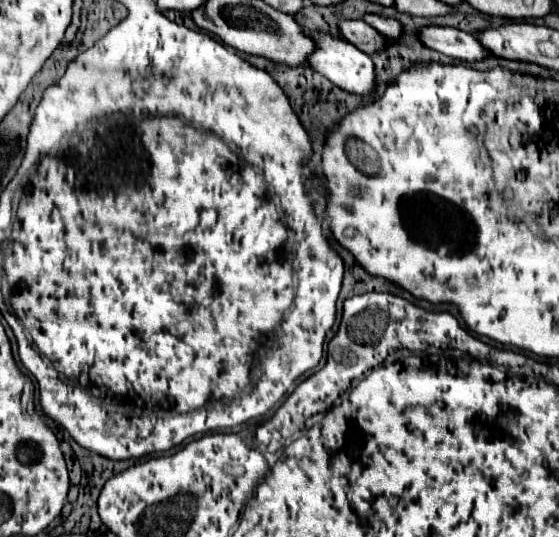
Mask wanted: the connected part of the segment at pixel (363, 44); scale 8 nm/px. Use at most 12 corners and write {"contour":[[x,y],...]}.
{"contour":[[344,20],[340,34],[366,54],[388,42],[364,20]]}

